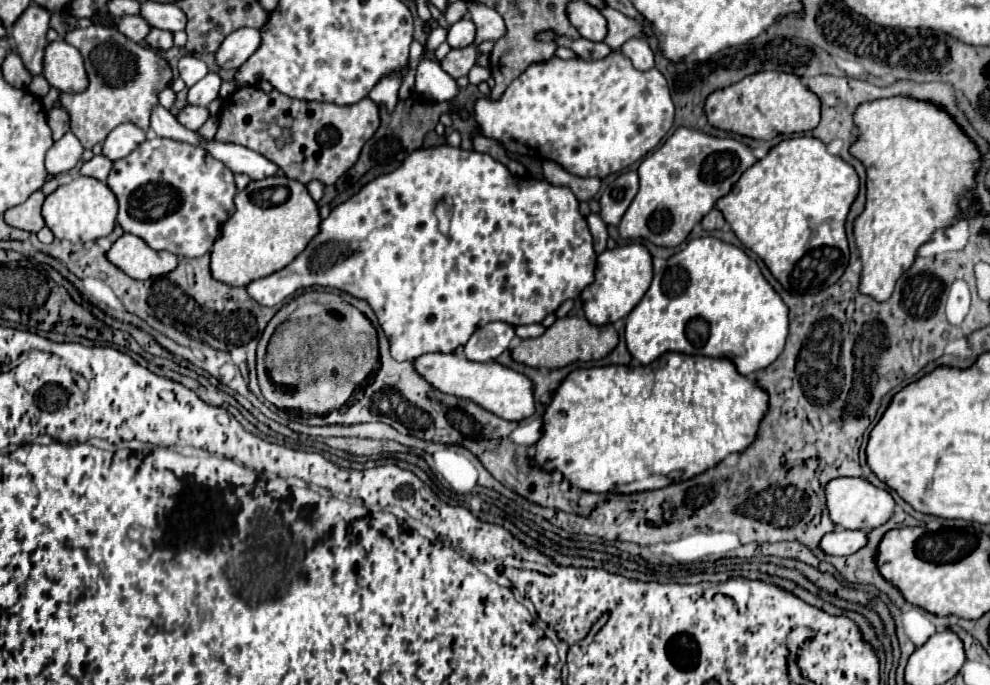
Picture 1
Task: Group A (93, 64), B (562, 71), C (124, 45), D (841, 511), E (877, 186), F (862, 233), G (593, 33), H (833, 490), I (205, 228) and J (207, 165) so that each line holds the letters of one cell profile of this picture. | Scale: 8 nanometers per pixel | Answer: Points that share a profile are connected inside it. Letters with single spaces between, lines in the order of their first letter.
A C
B
D H
E F
G
I J

